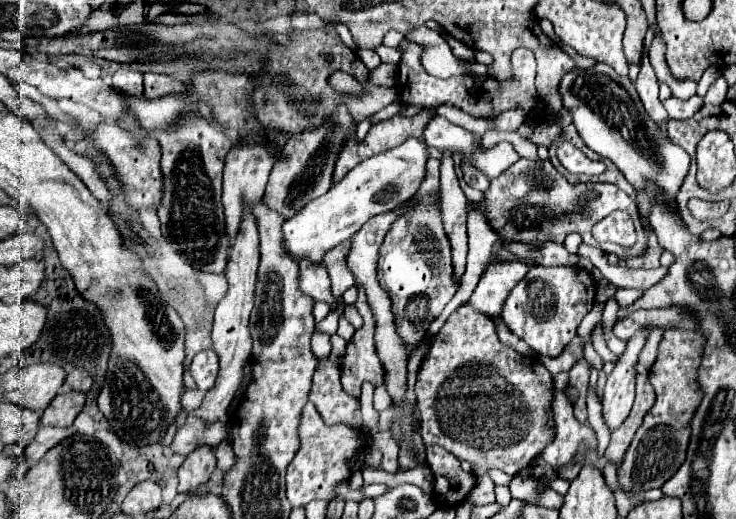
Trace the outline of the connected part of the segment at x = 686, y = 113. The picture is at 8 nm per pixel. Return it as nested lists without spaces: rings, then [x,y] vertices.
[[[694,95],[688,100],[671,97],[662,104],[670,118],[685,120],[692,117],[703,106],[703,98],[698,95]]]

